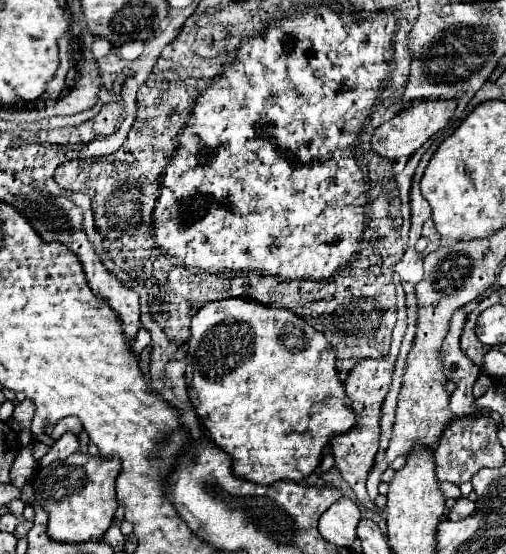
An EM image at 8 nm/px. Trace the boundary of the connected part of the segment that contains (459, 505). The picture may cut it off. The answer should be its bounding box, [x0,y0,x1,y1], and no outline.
[449,497,475,521]

